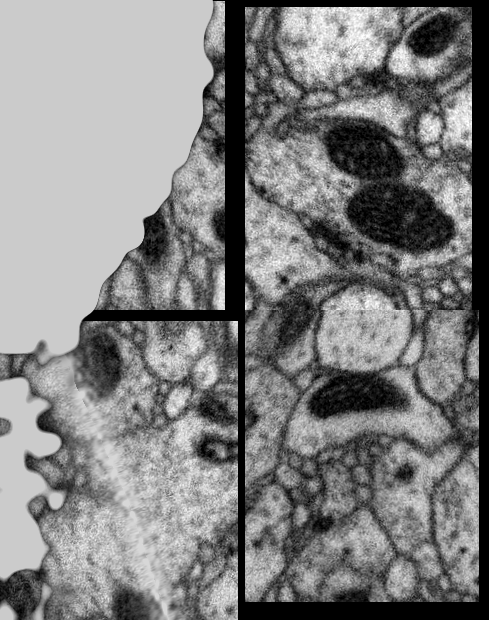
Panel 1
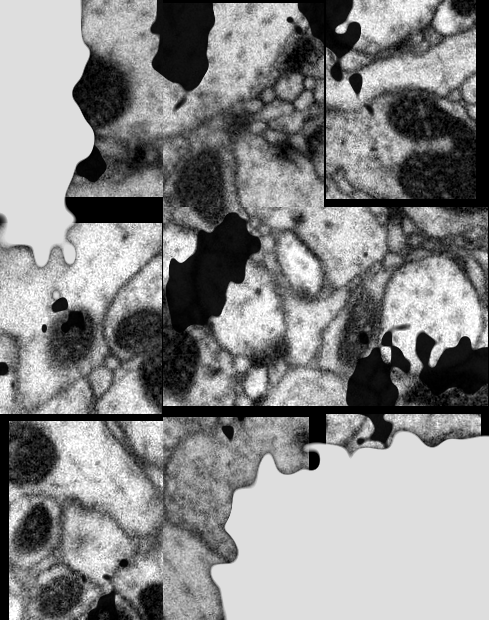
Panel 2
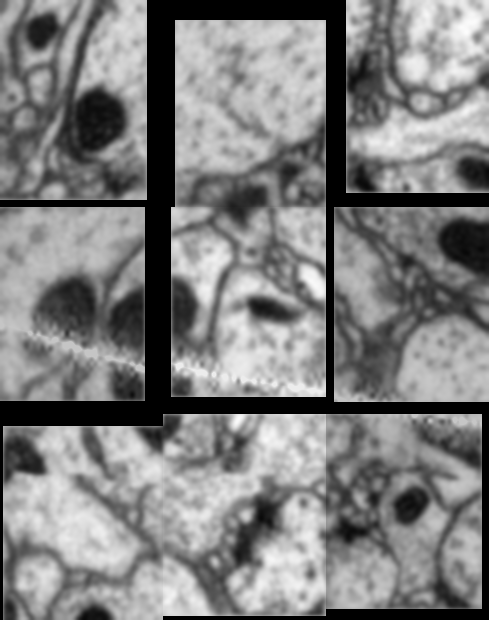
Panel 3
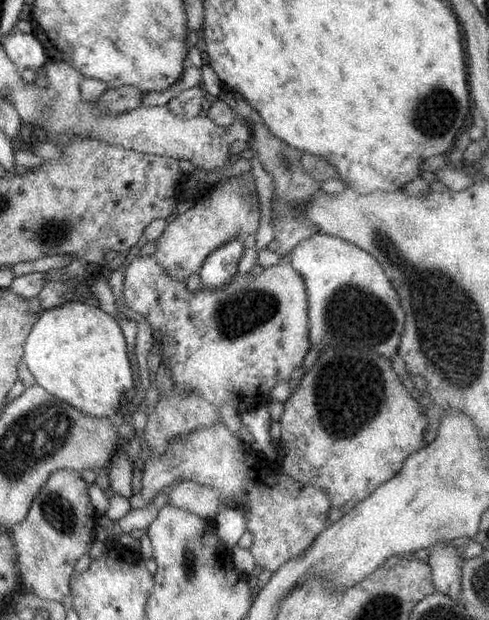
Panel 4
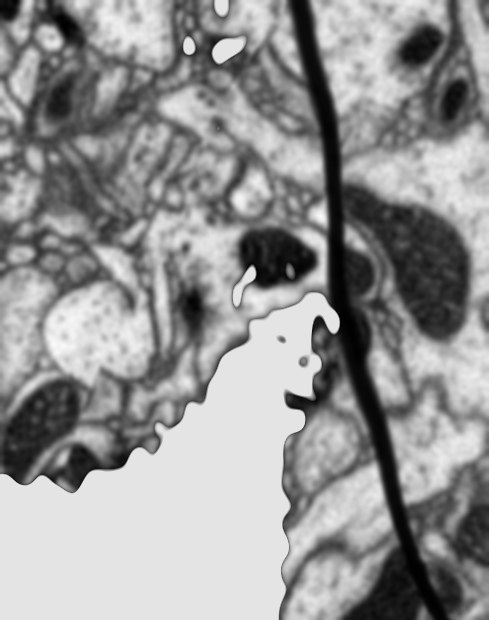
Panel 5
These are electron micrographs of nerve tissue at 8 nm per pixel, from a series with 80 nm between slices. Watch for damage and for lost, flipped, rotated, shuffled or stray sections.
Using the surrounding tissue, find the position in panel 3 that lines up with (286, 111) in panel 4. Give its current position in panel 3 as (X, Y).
(256, 140)

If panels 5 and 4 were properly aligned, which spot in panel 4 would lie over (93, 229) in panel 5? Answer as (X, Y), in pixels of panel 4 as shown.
(76, 257)

